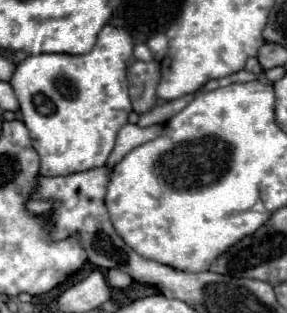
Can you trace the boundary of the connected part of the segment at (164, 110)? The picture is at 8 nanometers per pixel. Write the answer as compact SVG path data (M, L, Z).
M186 95L186 97L180 97L180 99L174 99L174 101L168 101L164 105L156 105L154 109L146 111L140 115L140 127L146 127L146 125L154 125L154 123L166 123L170 117L174 117L174 113L182 111L190 101L192 101L194 95Z

